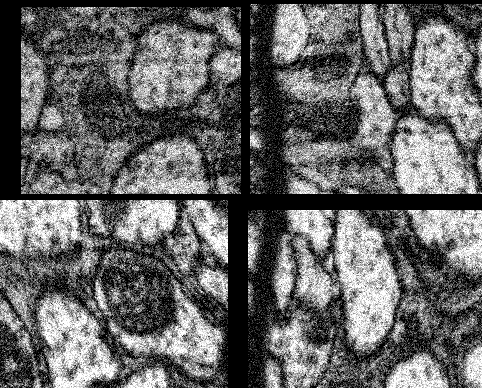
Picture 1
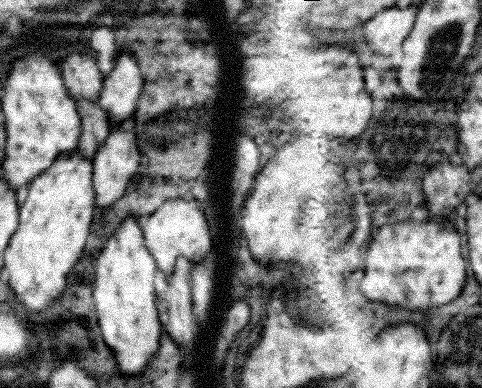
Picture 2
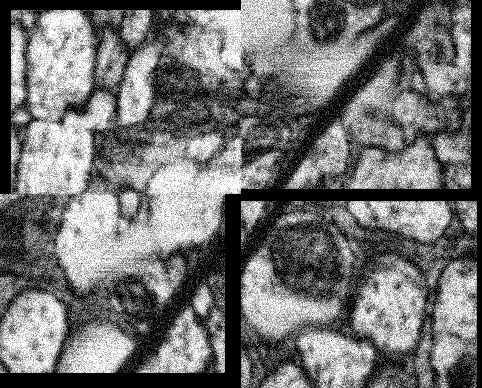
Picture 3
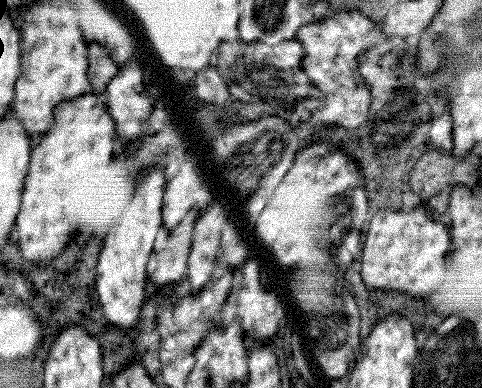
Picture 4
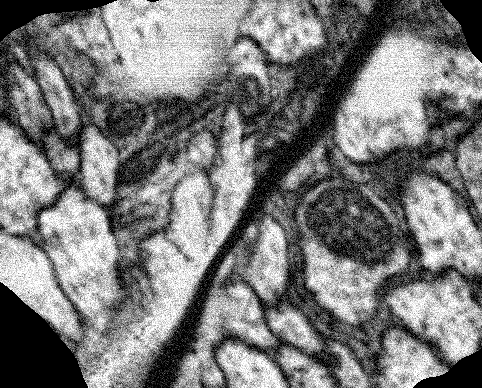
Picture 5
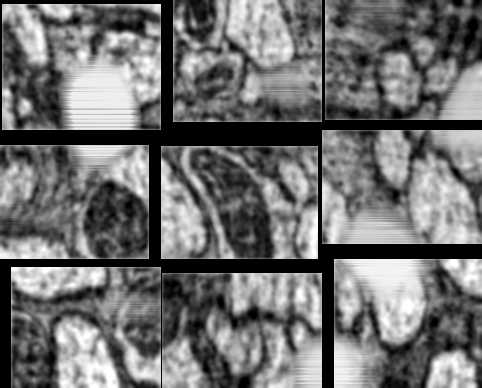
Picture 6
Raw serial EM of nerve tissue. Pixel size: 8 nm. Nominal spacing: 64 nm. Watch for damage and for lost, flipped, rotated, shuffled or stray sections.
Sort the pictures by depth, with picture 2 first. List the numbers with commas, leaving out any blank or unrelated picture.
2, 6, 4, 1, 5, 3

